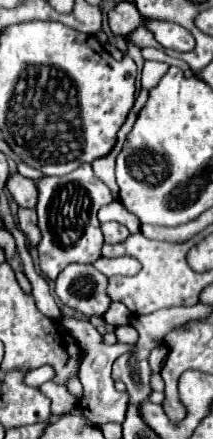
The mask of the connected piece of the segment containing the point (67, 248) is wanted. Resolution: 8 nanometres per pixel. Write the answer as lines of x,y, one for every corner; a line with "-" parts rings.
91,163
81,165
63,177
43,177
39,183
39,213
41,213
41,271
55,279
69,263
95,263
101,257
103,233
99,229
97,211
113,203
111,189
99,181

